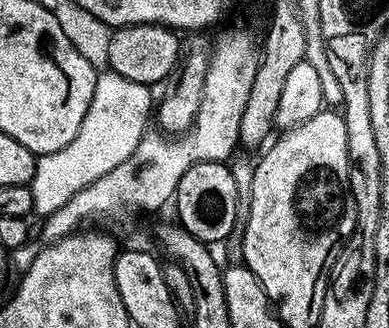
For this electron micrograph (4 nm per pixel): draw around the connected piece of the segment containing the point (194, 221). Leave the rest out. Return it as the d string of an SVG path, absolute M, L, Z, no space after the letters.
M223 162L194 164L178 184L175 194L174 207L180 217L179 225L207 247L216 248L219 242L226 241L235 230L237 233L242 218L240 194L242 188L234 182L231 165Z

